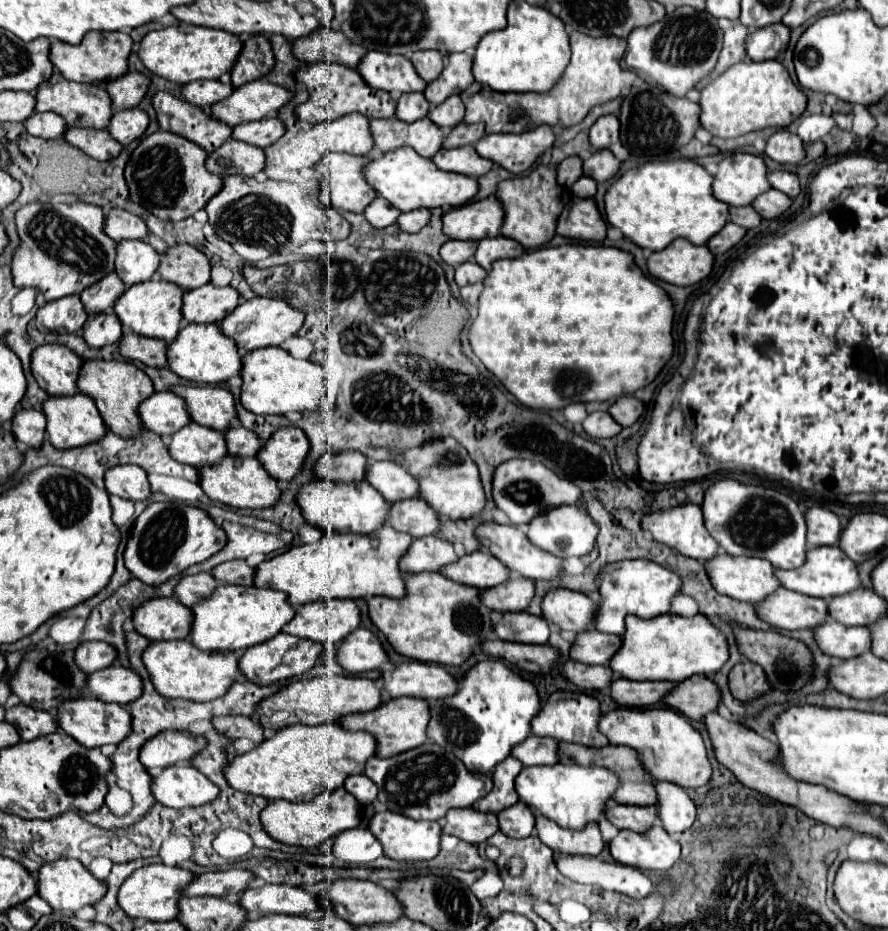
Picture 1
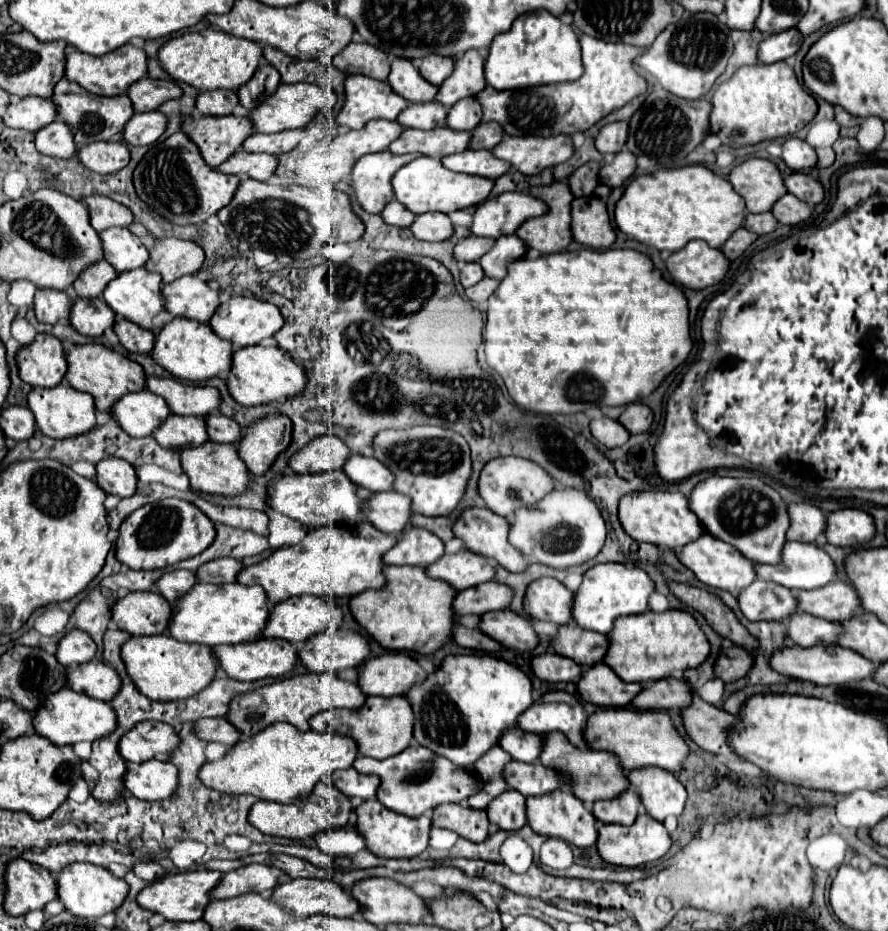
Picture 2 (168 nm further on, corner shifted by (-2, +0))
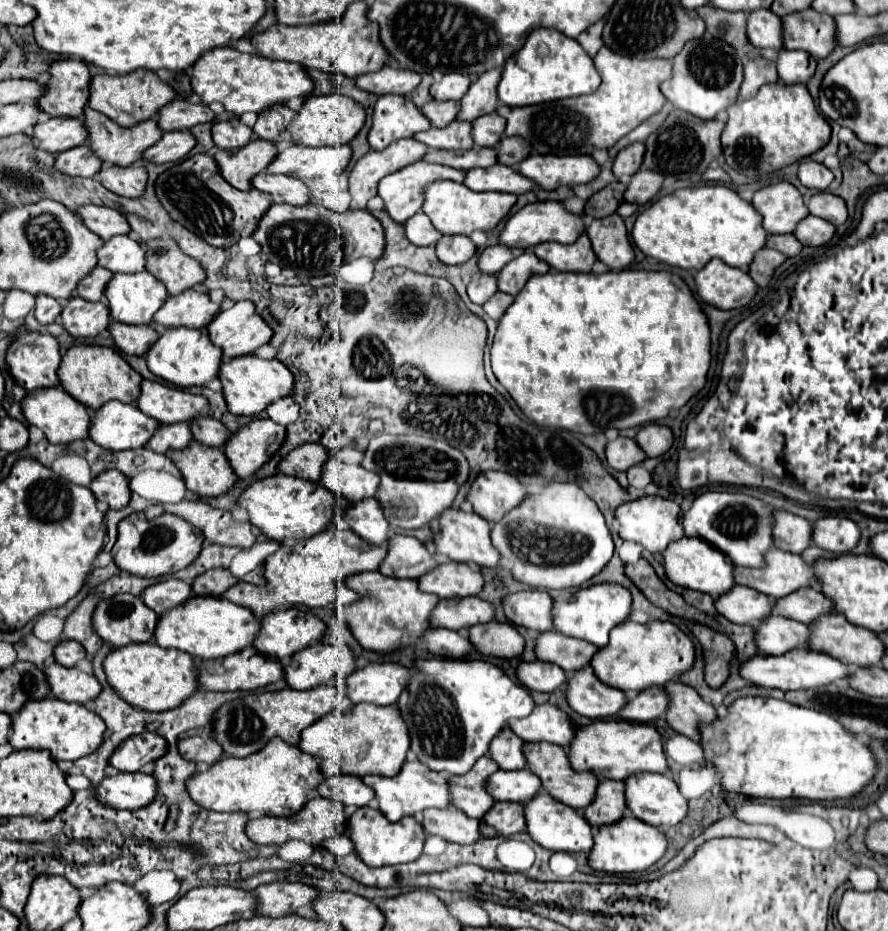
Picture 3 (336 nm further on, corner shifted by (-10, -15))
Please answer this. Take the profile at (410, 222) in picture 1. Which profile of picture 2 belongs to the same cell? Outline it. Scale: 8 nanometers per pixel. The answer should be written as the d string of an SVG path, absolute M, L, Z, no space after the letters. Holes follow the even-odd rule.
M427 212L427 214L421 214L415 218L411 232L413 232L413 236L417 236L419 240L425 240L425 242L441 242L441 240L449 240L453 236L453 224L447 214Z

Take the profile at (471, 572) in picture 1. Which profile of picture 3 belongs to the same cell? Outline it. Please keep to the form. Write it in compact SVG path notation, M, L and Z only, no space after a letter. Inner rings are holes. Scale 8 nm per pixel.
M445 563L423 575L421 591L435 593L441 599L463 599L471 595L479 595L485 587L485 579L479 569L469 563Z

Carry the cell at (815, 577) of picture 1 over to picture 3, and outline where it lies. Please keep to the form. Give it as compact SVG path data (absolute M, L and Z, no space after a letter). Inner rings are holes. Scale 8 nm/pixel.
M781 549L769 551L769 567L737 567L737 583L757 589L765 595L773 595L775 599L787 597L803 587L819 587L813 569L803 557Z

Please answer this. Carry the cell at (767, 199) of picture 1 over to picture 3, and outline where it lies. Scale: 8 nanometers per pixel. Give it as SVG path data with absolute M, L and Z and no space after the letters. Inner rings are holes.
M809 215L805 219L801 219L795 227L795 237L801 241L801 245L811 245L811 247L819 247L823 243L827 243L835 233L835 227L815 215Z

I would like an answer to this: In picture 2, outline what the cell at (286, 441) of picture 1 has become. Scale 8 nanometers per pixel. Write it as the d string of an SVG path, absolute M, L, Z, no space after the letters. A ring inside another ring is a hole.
M277 414L251 422L243 434L243 440L237 442L237 450L239 450L239 458L245 462L251 474L263 474L269 470L273 460L289 446L289 442L291 442L291 420L283 414Z

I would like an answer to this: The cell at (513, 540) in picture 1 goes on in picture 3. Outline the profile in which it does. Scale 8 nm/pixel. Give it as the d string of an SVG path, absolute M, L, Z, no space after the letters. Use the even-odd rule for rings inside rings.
M449 509L441 519L437 519L437 523L431 523L431 531L435 533L437 553L447 555L451 561L475 563L479 567L497 567L501 563L501 555L491 543L491 523L477 513Z

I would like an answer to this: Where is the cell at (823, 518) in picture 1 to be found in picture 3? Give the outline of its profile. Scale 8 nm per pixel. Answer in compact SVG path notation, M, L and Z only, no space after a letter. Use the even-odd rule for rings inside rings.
M777 511L777 523L773 527L773 539L777 539L777 549L791 551L791 553L803 553L813 539L813 523L787 513L787 511Z

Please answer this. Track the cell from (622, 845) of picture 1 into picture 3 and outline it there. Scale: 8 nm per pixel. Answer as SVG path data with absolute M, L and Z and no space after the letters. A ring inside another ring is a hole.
M627 815L617 823L617 827L601 827L595 835L593 851L589 853L589 865L595 871L605 873L637 873L647 871L651 865L655 865L667 851L667 837L655 829L653 825L641 823L637 817Z

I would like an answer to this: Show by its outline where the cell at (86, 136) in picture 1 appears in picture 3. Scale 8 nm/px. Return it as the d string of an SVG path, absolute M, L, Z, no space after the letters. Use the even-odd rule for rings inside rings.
M141 165L131 167L107 167L99 171L101 185L123 197L139 197L145 191L147 171Z

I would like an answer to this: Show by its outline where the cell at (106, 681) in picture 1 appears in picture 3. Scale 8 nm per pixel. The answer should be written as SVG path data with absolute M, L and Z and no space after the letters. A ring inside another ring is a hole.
M59 663L45 669L45 675L49 679L49 685L53 687L53 695L61 701L75 701L85 705L89 701L95 701L103 689L95 675L83 673L75 667L67 669Z

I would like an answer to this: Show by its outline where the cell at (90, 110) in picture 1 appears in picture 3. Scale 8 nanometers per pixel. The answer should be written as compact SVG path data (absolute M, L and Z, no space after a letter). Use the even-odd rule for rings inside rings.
M85 107L83 121L85 121L87 133L89 133L89 147L103 161L103 165L119 165L119 167L133 165L135 161L141 161L141 155L143 155L145 147L149 147L151 143L157 143L157 139L161 137L159 127L153 119L139 121L133 127L119 127L107 115L103 115L103 113L99 113L91 107Z

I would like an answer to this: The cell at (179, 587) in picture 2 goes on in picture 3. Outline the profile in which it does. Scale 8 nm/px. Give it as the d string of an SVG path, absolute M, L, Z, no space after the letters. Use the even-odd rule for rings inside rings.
M167 579L167 581L155 583L155 585L147 587L141 595L143 603L147 607L151 607L157 615L163 615L171 607L177 607L191 597L193 597L191 585L187 581L179 581L179 579Z

